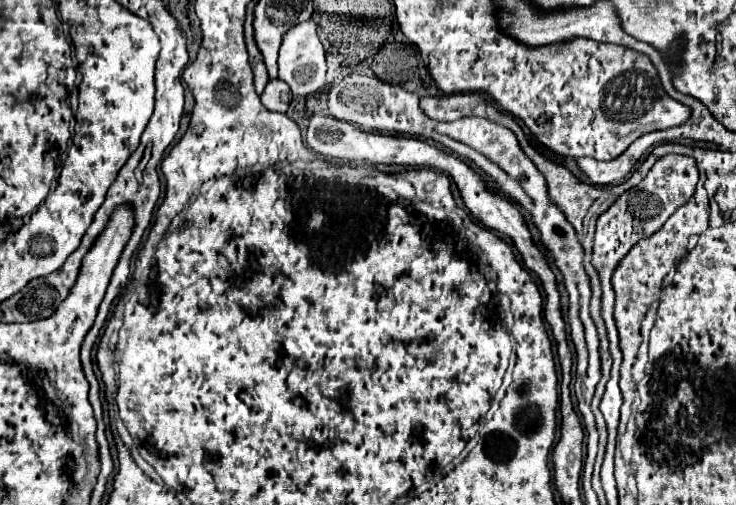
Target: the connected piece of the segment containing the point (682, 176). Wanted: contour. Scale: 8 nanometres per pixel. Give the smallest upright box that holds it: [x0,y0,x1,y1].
[593,154,699,352]

